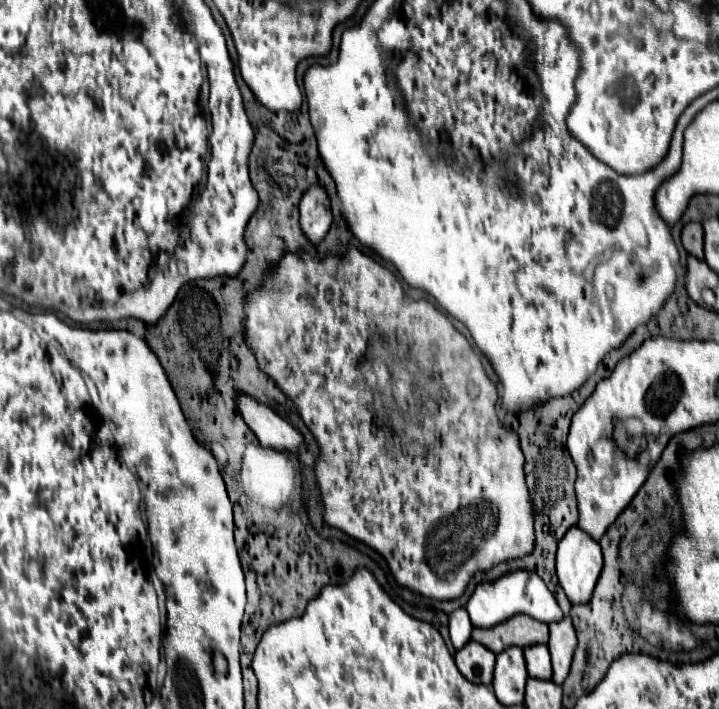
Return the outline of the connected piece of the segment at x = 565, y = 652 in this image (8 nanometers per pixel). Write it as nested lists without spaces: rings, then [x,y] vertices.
[[[570,616],[562,618],[560,622],[552,622],[548,626],[550,626],[548,650],[552,658],[552,682],[562,684],[570,672],[572,654],[576,650],[578,640],[576,640],[576,632],[574,632]]]

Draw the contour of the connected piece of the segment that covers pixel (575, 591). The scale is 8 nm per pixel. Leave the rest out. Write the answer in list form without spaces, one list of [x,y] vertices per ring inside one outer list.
[[[572,526],[564,538],[560,540],[558,546],[558,554],[556,554],[556,574],[560,580],[562,590],[566,592],[568,600],[572,604],[586,604],[592,598],[596,580],[602,572],[602,552],[600,552],[600,544],[596,540],[592,540],[584,530],[580,530],[578,526]]]

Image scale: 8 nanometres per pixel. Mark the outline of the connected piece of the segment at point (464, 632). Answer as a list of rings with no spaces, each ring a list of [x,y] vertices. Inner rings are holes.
[[[458,608],[450,614],[450,640],[452,640],[452,646],[456,650],[460,650],[468,640],[470,640],[470,634],[472,634],[472,624],[470,624],[470,618],[468,618],[468,612],[464,608]]]

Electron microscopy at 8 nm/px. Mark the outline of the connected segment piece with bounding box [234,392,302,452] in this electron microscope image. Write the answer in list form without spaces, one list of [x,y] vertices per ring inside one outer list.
[[[236,392],[234,398],[238,414],[244,418],[248,428],[258,436],[262,446],[272,446],[276,450],[296,452],[302,446],[302,434],[296,432],[284,418],[280,418],[268,406],[256,402],[248,394]]]

